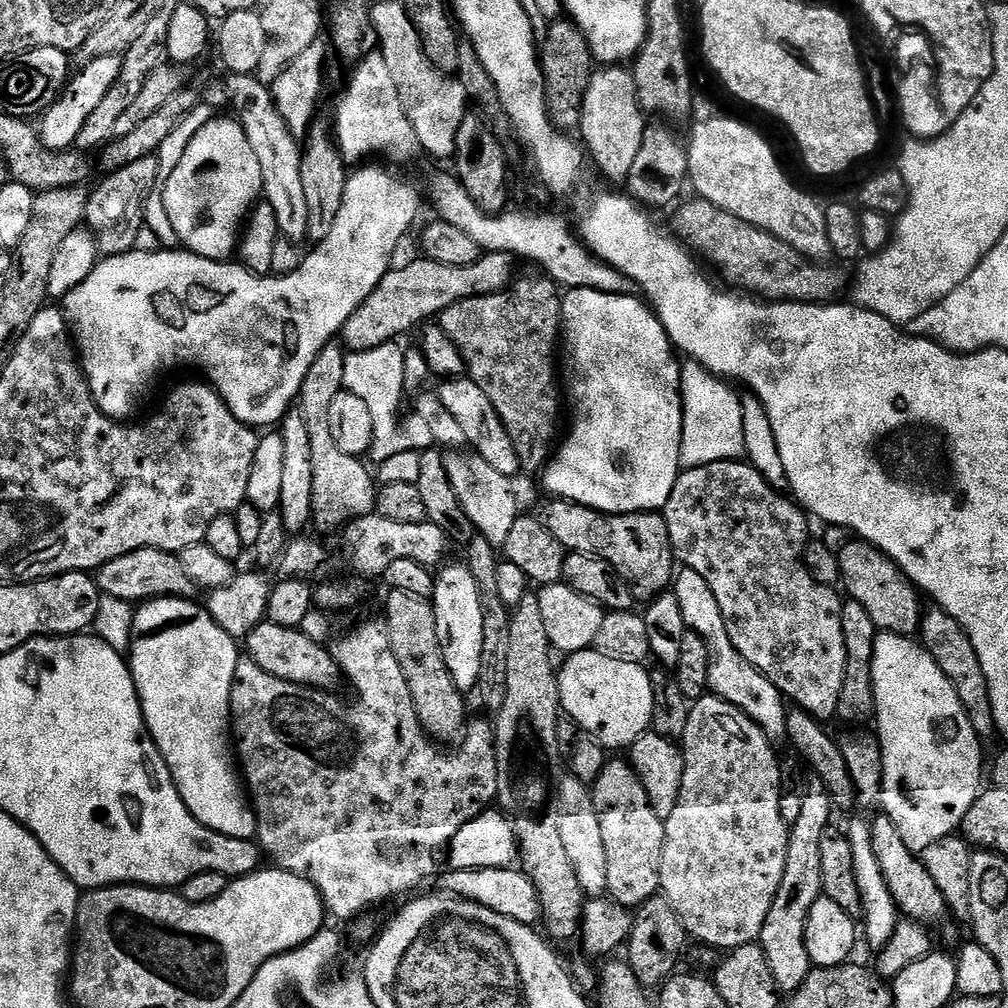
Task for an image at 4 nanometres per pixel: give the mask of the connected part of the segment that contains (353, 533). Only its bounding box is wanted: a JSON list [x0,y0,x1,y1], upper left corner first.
[342,514,450,578]

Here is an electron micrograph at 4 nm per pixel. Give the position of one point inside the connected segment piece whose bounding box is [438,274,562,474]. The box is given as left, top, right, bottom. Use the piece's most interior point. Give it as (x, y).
(508, 340)

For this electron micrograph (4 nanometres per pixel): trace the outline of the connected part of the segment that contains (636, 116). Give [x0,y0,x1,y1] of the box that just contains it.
[578,66,646,186]

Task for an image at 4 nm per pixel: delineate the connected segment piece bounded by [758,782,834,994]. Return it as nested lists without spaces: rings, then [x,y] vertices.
[[[816,782],[813,785],[804,797],[798,822],[790,826],[782,886],[778,886],[778,894],[774,894],[774,906],[770,906],[766,922],[762,922],[758,941],[760,949],[766,954],[766,962],[770,962],[770,974],[774,974],[776,987],[784,994],[796,992],[812,973],[814,965],[806,950],[806,922],[810,918],[810,910],[814,910],[814,902],[824,895],[822,838],[829,835],[828,823],[832,820],[834,805],[823,784]]]

